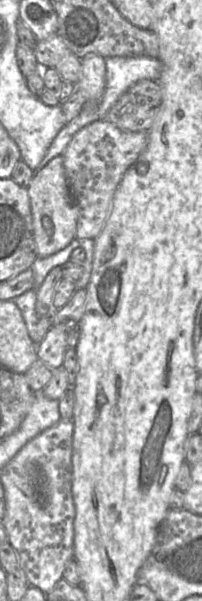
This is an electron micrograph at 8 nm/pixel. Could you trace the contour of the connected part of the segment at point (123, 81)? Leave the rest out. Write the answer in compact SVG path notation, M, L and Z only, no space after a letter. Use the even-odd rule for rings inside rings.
M129 56L129 57L107 57L105 58L106 63L106 85L102 98L95 105L85 105L79 115L69 121L65 126L59 131L59 133L54 138L51 143L45 157L37 167L37 170L34 170L34 173L42 169L50 160L54 157L63 154L69 142L73 136L86 125L97 121L103 120L106 118L106 115L110 108L116 103L119 97L133 84L142 79L149 79L156 81L162 71L162 64L156 58L151 58L148 56Z

